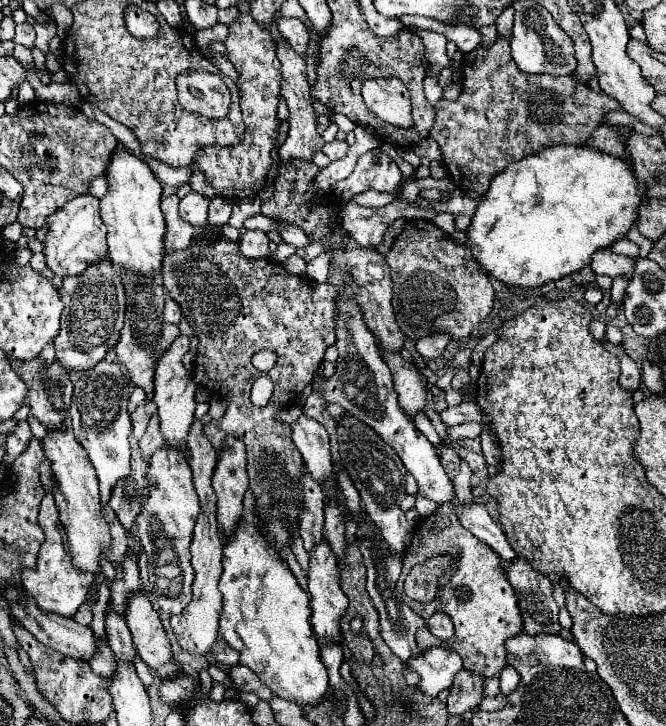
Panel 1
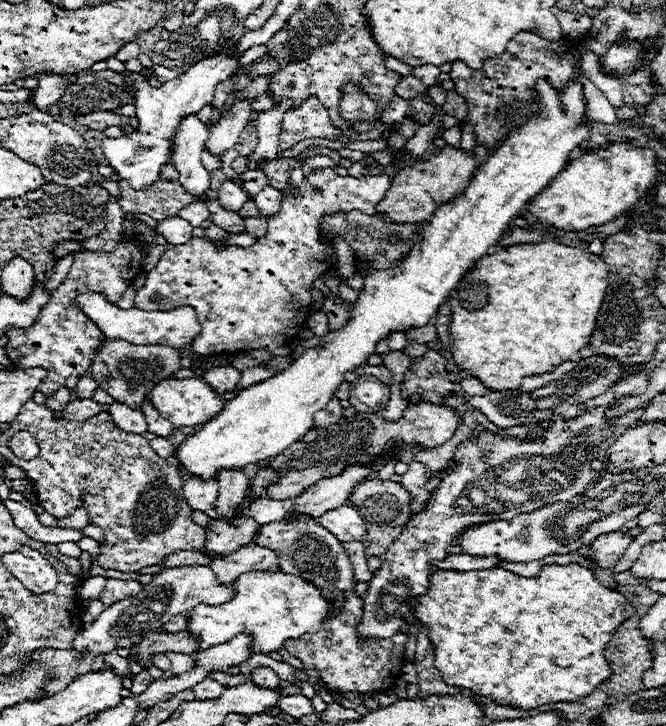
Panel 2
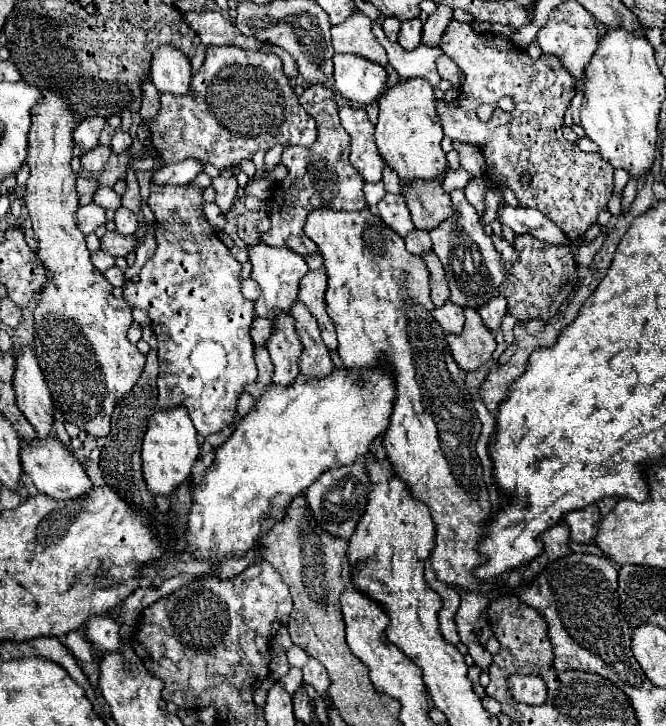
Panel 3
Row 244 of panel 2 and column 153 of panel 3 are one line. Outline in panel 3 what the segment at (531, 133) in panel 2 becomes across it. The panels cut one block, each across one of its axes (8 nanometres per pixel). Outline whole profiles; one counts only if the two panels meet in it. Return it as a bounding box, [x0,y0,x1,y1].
[142,406,200,496]

